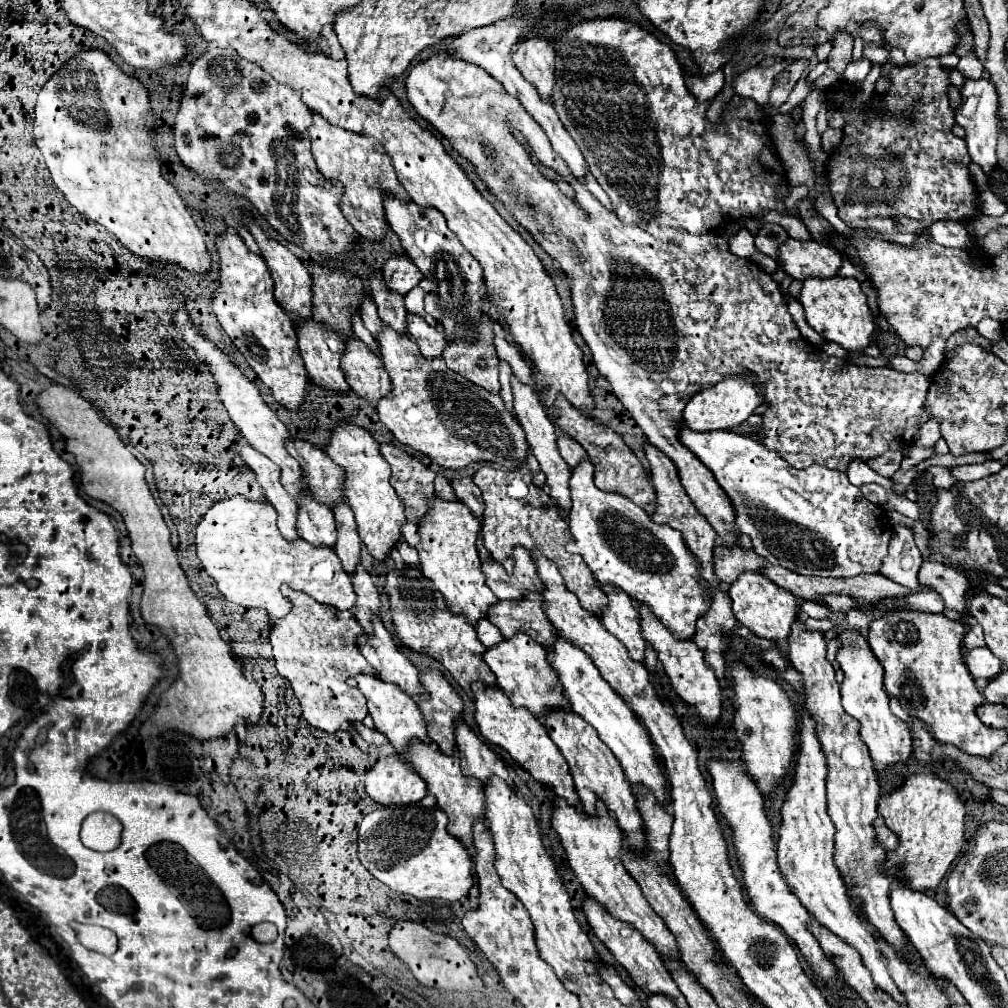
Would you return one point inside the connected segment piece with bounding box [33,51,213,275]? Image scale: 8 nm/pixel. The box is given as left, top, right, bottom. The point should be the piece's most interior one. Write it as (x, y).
(93, 124)

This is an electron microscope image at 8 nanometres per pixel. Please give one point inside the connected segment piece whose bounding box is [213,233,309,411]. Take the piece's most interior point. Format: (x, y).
(244, 304)

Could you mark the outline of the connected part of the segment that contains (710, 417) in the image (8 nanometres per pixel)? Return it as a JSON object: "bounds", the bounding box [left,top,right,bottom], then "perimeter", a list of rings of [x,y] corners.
{"bounds":[683,377,763,433],"perimeter":[[[727,377],[721,383],[693,395],[683,409],[683,417],[685,417],[685,425],[691,431],[705,433],[705,431],[717,431],[717,429],[731,429],[731,427],[741,425],[743,421],[747,421],[747,417],[761,403],[763,401],[761,401],[753,381],[749,381],[747,377]]]}

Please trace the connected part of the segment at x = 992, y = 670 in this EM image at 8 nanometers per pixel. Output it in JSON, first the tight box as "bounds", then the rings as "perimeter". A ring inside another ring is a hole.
{"bounds":[963,647,1001,679],"perimeter":[[[987,647],[967,651],[963,663],[973,679],[989,679],[1001,673],[1001,661],[993,653],[989,653]]]}

